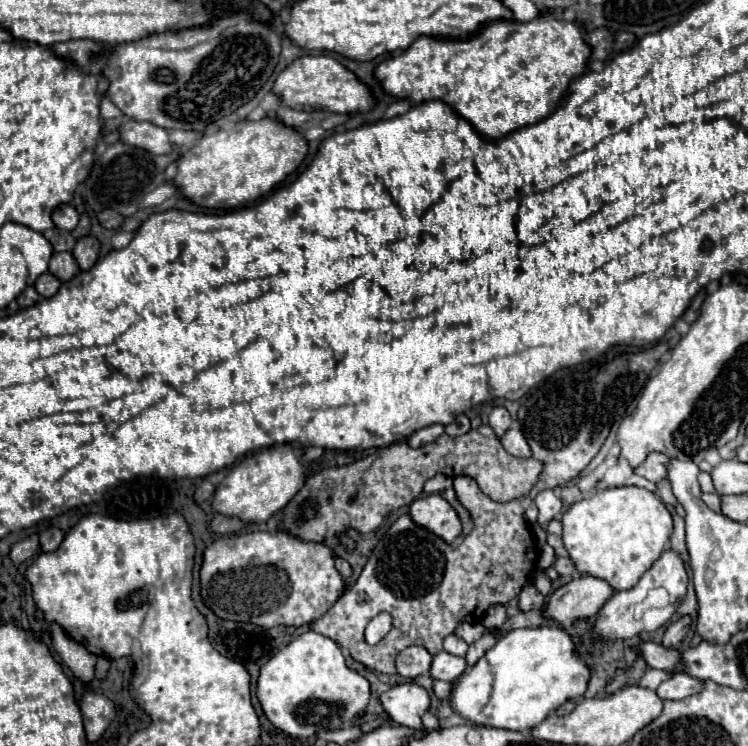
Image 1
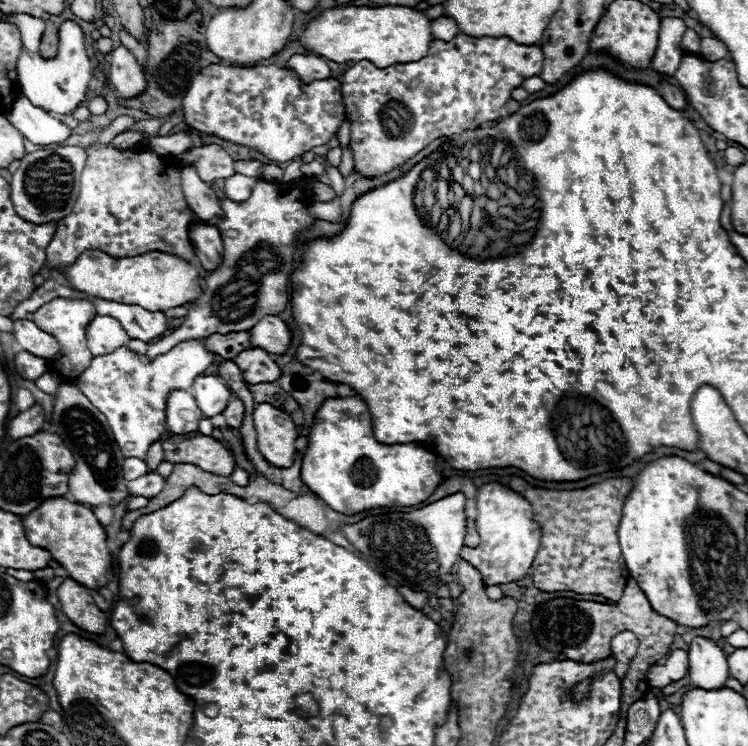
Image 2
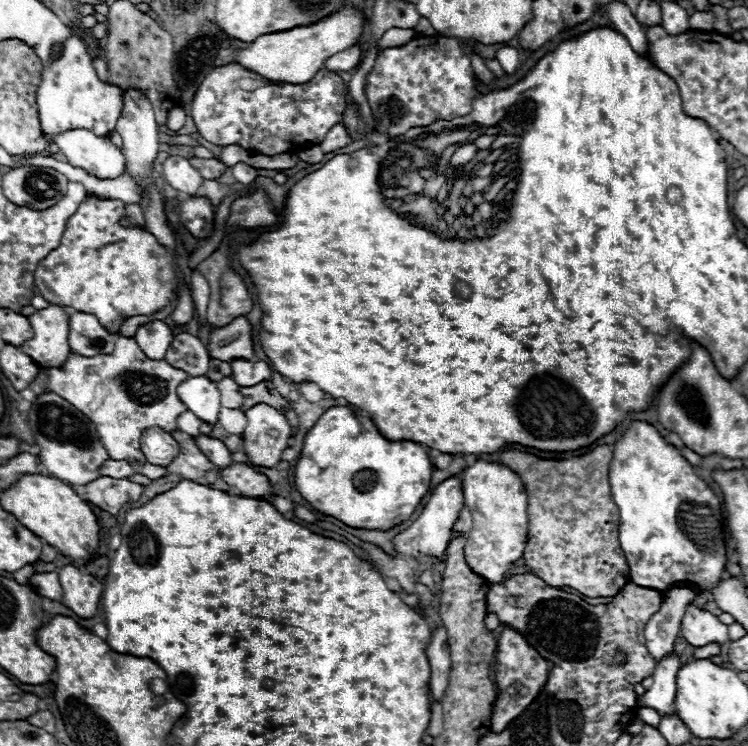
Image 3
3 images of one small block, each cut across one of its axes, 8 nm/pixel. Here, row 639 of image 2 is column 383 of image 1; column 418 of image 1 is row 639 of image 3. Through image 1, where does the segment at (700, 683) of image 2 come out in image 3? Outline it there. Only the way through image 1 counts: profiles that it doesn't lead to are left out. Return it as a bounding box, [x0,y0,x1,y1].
[680,604,728,646]

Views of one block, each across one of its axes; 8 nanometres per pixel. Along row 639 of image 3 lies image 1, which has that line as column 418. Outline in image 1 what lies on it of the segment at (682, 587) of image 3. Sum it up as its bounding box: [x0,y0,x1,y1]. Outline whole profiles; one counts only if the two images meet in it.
[396,646,432,678]

